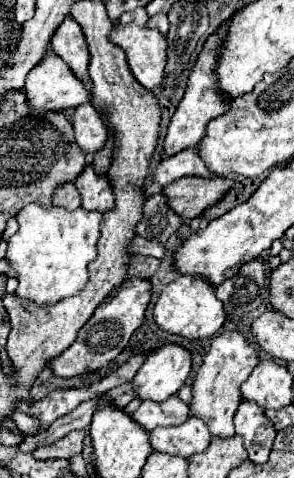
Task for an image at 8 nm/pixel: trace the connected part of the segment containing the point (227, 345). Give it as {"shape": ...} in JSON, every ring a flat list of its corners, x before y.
{"shape":[[226,330,212,340,210,352,204,356,204,362,194,378,194,384,192,384,194,400,190,404,190,412,208,424,212,436,220,436,220,438,234,436,232,418,234,418,238,404,242,402,240,384,256,368,258,354,260,354,260,350,248,340,246,334,242,334,238,330]]}

